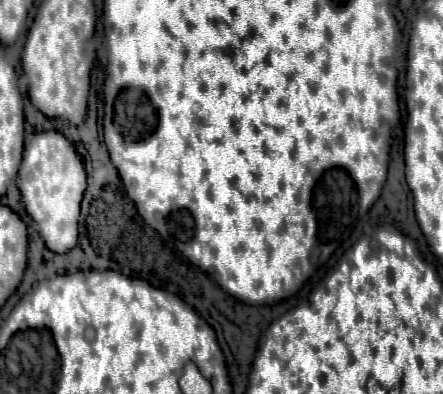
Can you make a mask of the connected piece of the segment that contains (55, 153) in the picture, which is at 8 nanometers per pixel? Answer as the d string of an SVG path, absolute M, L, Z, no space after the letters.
M44 131L32 135L26 143L24 159L18 171L18 189L22 195L22 205L30 219L38 225L38 233L44 245L52 253L66 253L76 247L78 239L78 217L80 201L86 189L84 163L60 133Z

